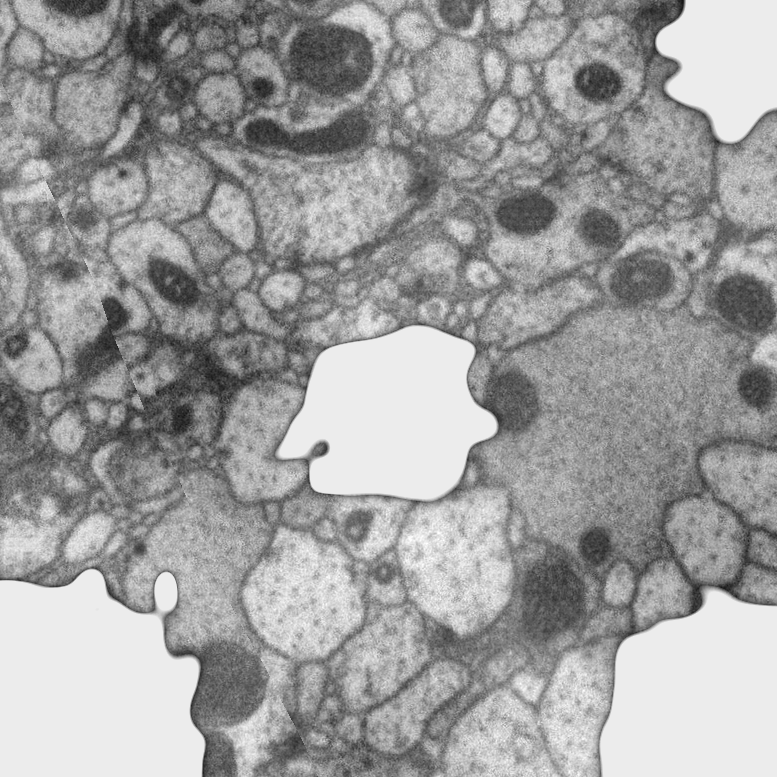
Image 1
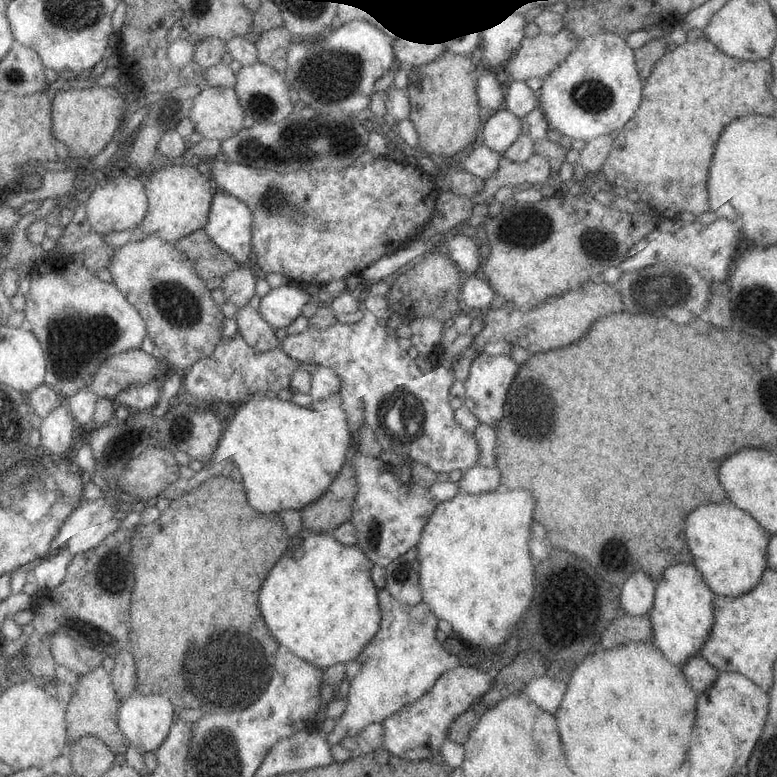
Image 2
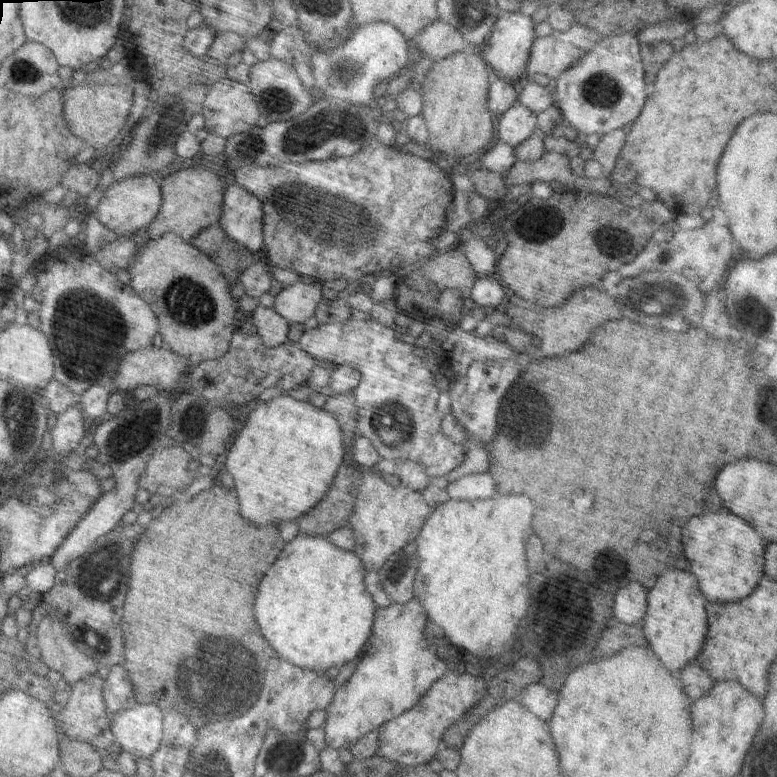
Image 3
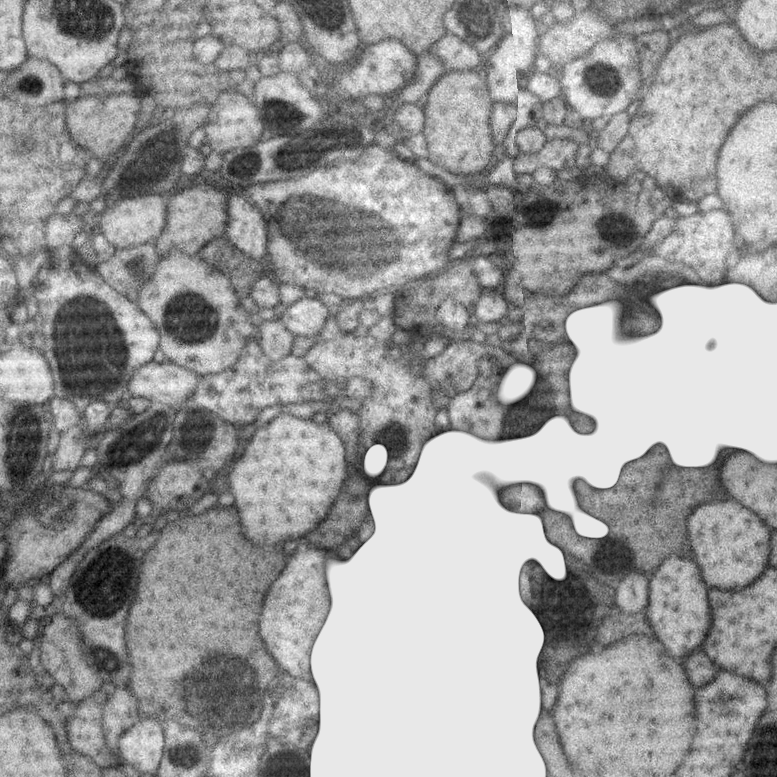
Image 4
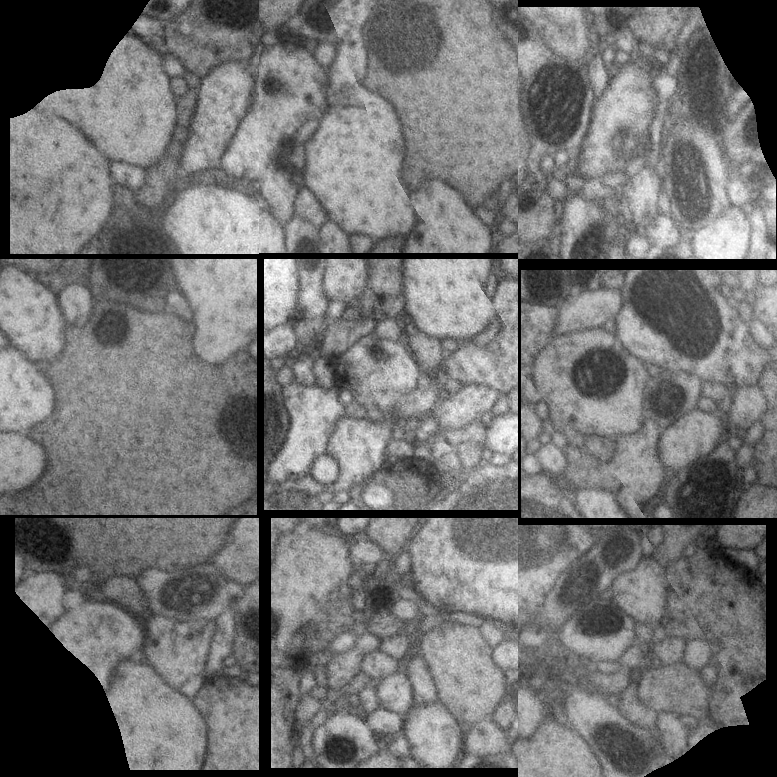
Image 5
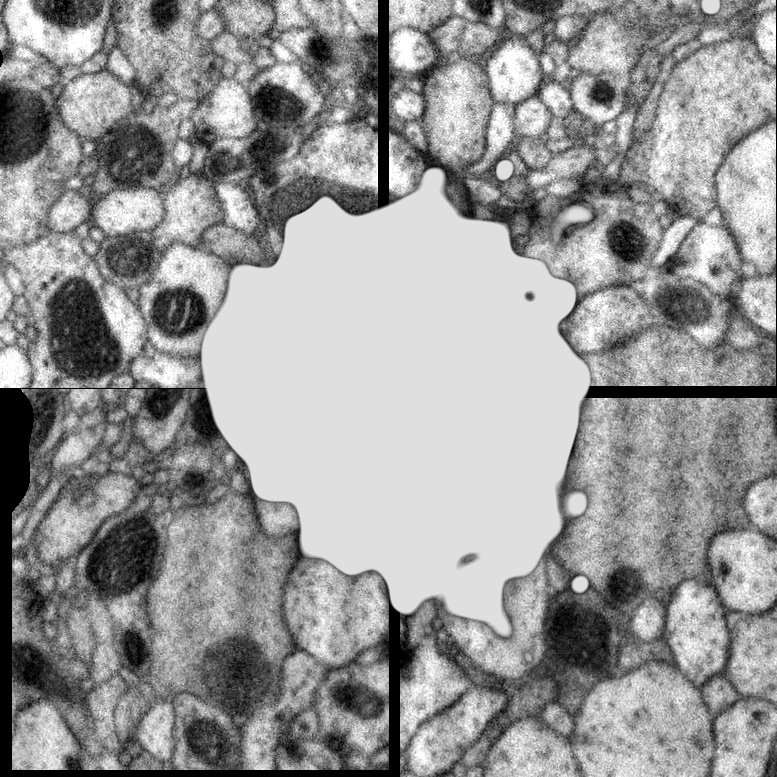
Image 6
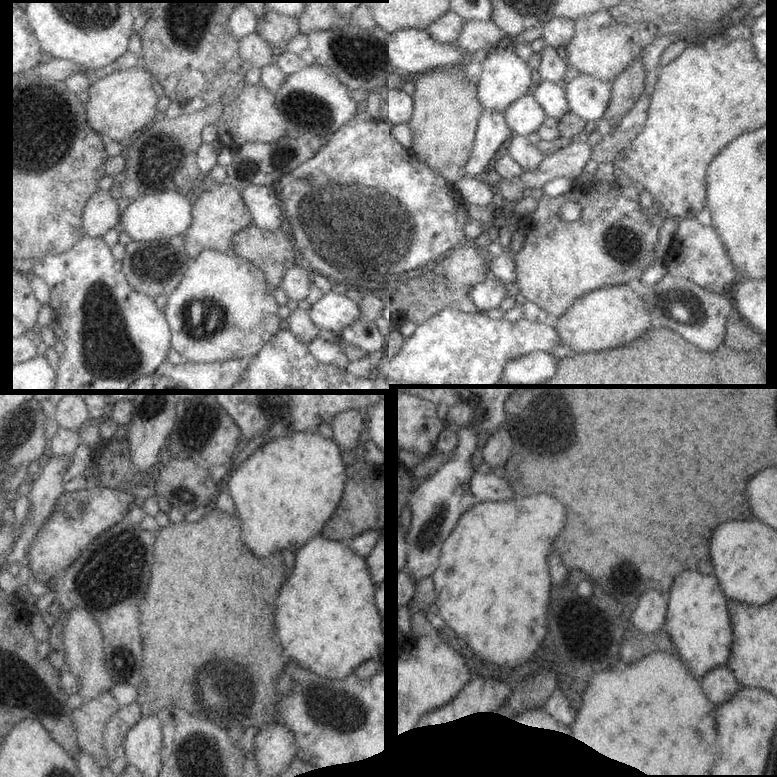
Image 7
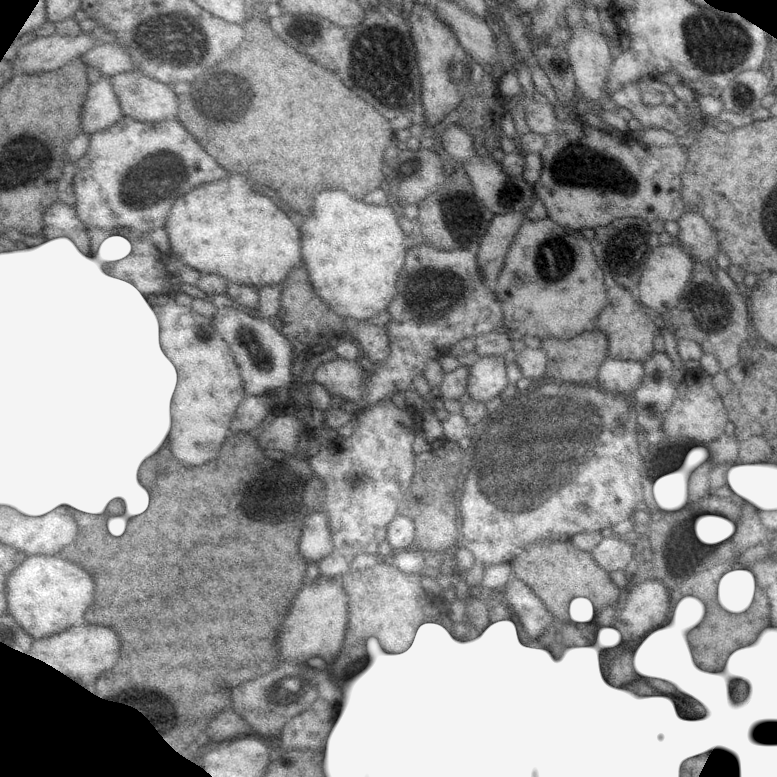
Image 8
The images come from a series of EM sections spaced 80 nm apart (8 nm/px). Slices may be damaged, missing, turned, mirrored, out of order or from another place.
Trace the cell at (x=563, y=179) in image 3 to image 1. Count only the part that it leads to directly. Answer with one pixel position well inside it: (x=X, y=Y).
(x=536, y=154)

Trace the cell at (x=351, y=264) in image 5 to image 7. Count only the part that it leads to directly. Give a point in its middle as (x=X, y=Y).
(x=379, y=562)

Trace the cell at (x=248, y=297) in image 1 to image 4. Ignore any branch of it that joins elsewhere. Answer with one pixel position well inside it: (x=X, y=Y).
(x=276, y=342)

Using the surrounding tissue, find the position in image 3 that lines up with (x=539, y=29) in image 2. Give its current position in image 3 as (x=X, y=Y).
(x=549, y=24)

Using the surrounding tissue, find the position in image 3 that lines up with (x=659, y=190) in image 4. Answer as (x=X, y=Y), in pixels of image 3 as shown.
(x=660, y=203)

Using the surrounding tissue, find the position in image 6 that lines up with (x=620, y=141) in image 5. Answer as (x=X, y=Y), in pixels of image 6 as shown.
(x=78, y=496)

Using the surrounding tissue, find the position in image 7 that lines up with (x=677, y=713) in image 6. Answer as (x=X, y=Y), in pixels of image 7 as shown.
(x=675, y=702)

